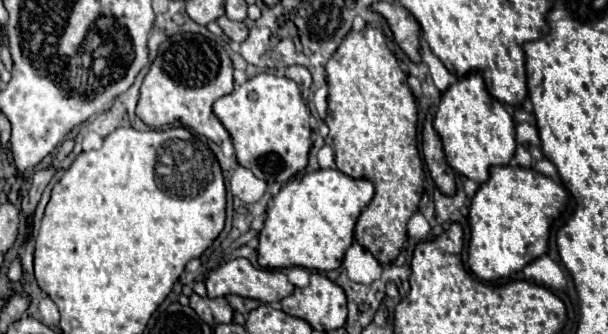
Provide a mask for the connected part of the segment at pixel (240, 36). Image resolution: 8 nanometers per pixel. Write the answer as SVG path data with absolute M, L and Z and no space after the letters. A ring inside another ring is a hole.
M220 16L218 20L218 26L224 30L224 34L234 40L234 42L244 42L248 38L248 28L244 22L234 22L234 20L228 20L226 16Z

